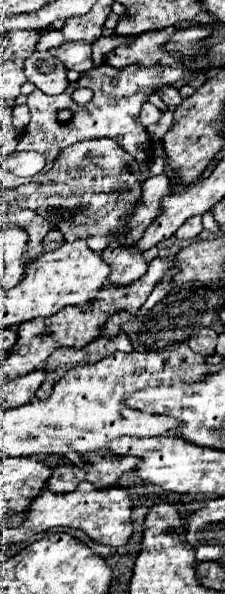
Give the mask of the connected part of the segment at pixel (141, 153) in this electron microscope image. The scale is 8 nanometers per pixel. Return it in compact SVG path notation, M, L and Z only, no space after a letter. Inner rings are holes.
M102 64L92 72L92 76L82 76L78 82L69 84L66 92L62 92L60 96L46 96L36 88L28 94L26 104L30 108L32 118L30 118L30 124L26 126L26 130L24 130L16 146L16 152L28 150L42 152L44 158L46 158L46 168L41 172L44 174L52 168L52 160L58 156L58 152L64 150L66 146L74 144L76 140L110 136L130 156L144 162L140 164L140 170L142 170L142 175L146 179L149 177L149 164L145 162L148 162L146 154L148 154L148 148L150 148L150 138L146 134L146 128L140 124L140 108L142 108L144 102L148 102L150 94L158 92L164 84L172 84L172 82L184 78L184 76L186 76L186 70L170 68L170 66L162 66L162 64L154 64L154 66L132 64L132 66L126 66L126 68L112 68L108 64ZM112 76L120 76L120 82L118 82L116 88L110 88ZM78 87L94 90L94 98L86 106L78 106L78 104L72 102L72 92ZM66 108L72 112L72 118L68 122L60 122L58 112L66 110Z

